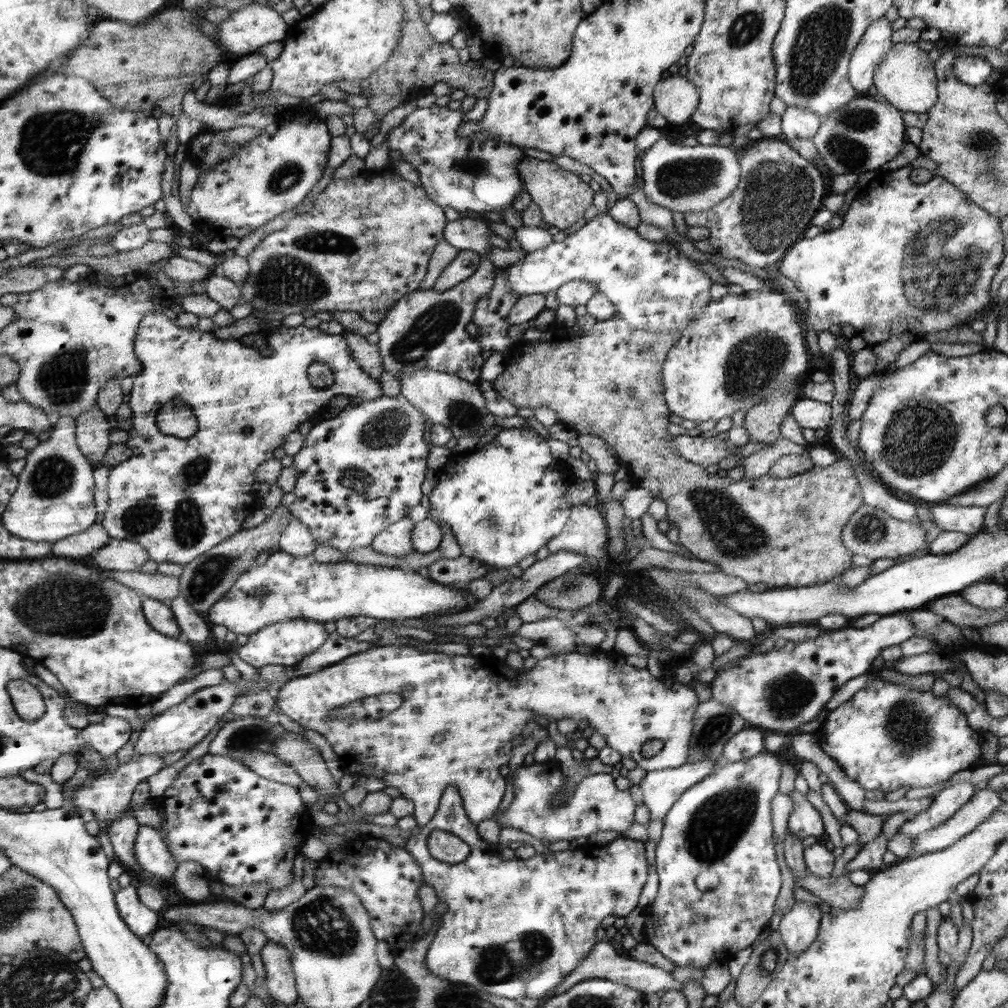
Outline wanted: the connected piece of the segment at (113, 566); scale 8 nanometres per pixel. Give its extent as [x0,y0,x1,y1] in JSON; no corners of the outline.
[88,538,150,572]

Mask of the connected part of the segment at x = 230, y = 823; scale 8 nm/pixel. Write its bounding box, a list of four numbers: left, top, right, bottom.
[154,753,316,890]

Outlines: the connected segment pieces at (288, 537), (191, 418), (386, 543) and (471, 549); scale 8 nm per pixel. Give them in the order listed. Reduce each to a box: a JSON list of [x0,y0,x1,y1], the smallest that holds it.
[[279,514,317,558],[156,397,198,438],[370,516,416,557],[429,427,578,569]]

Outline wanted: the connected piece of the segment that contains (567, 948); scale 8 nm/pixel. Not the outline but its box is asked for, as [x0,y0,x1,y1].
[405,786,650,1001]

